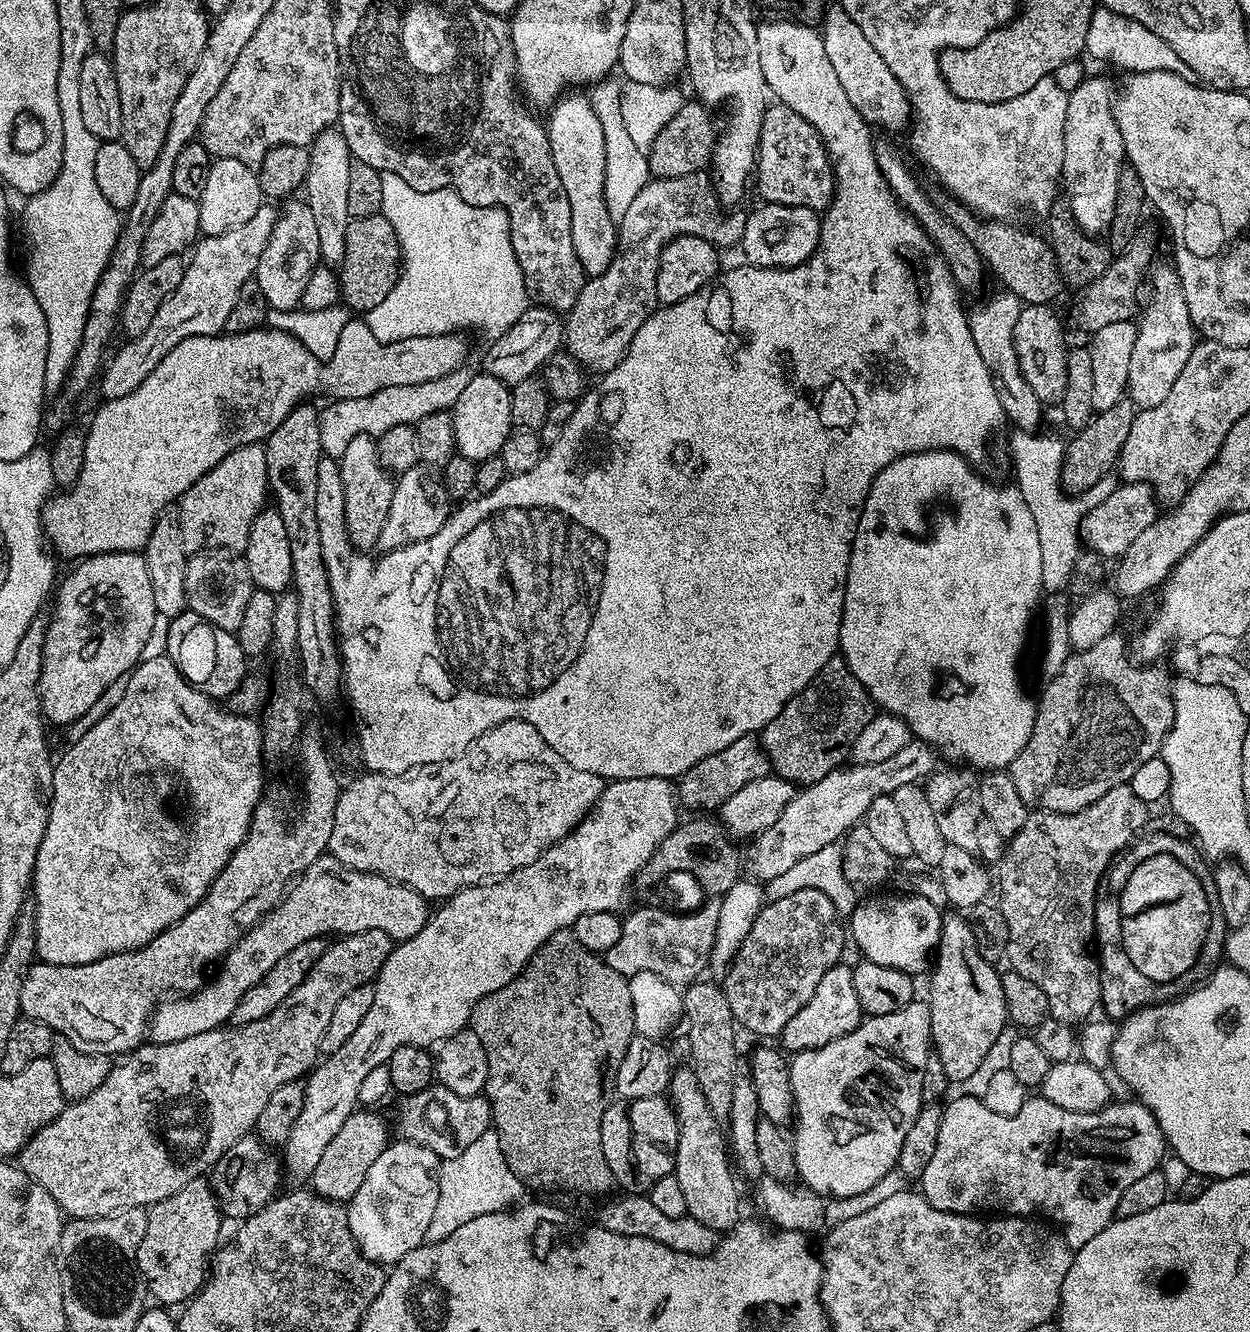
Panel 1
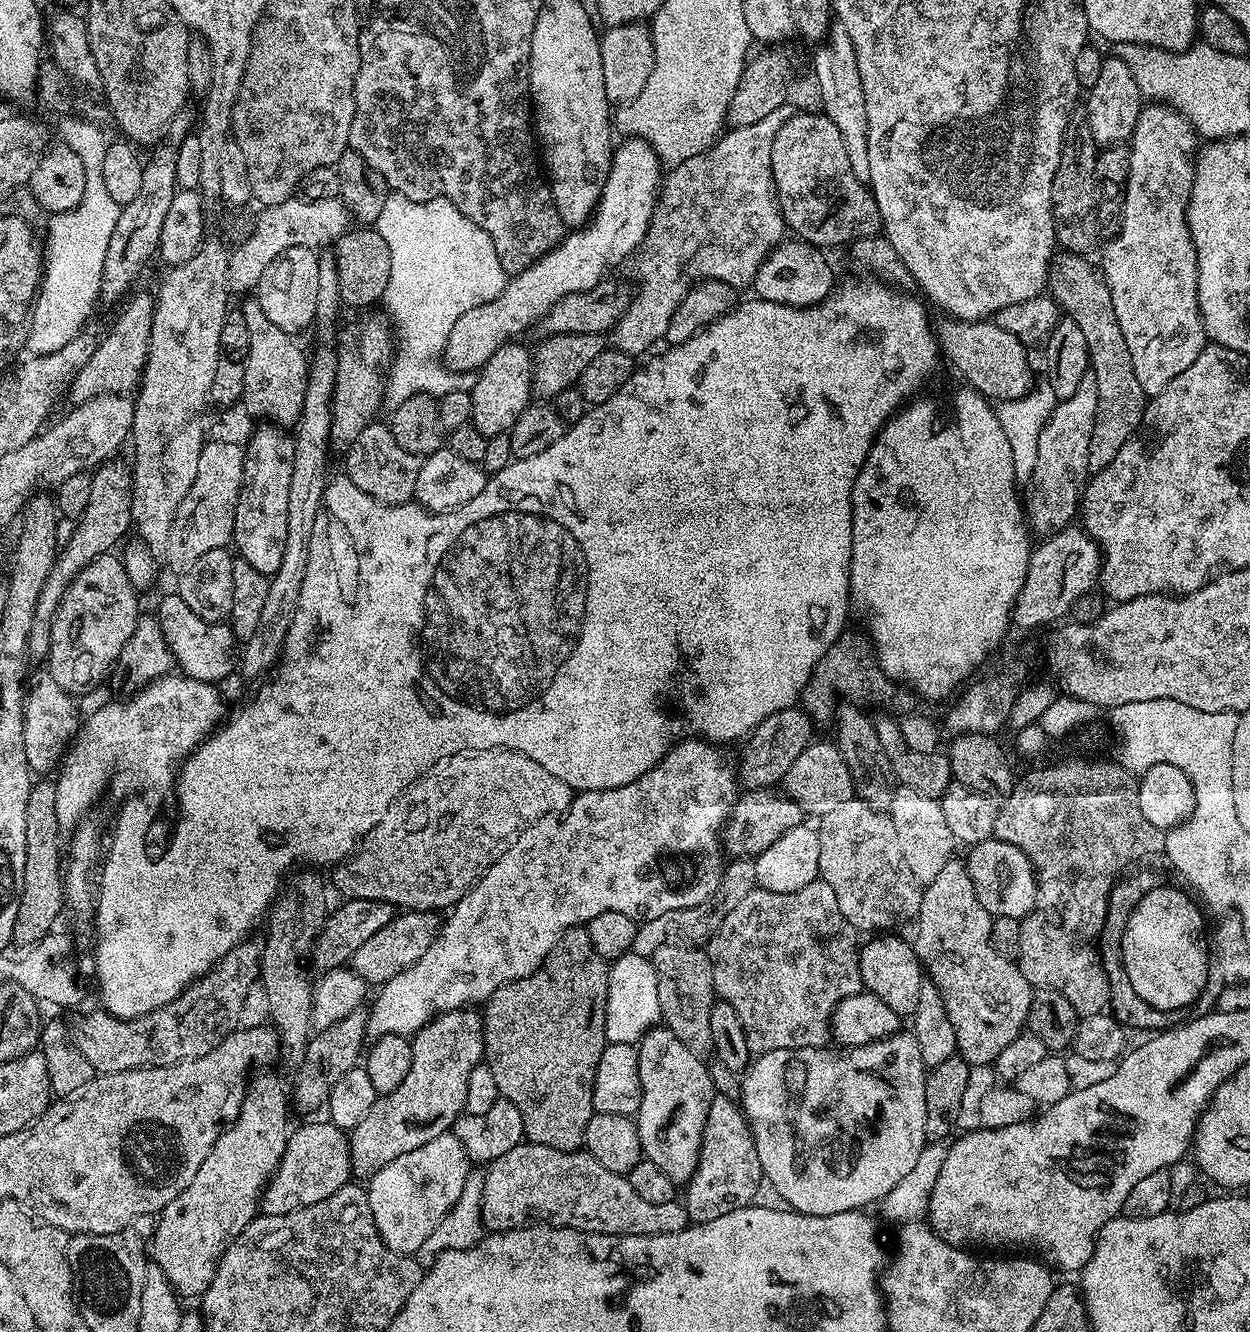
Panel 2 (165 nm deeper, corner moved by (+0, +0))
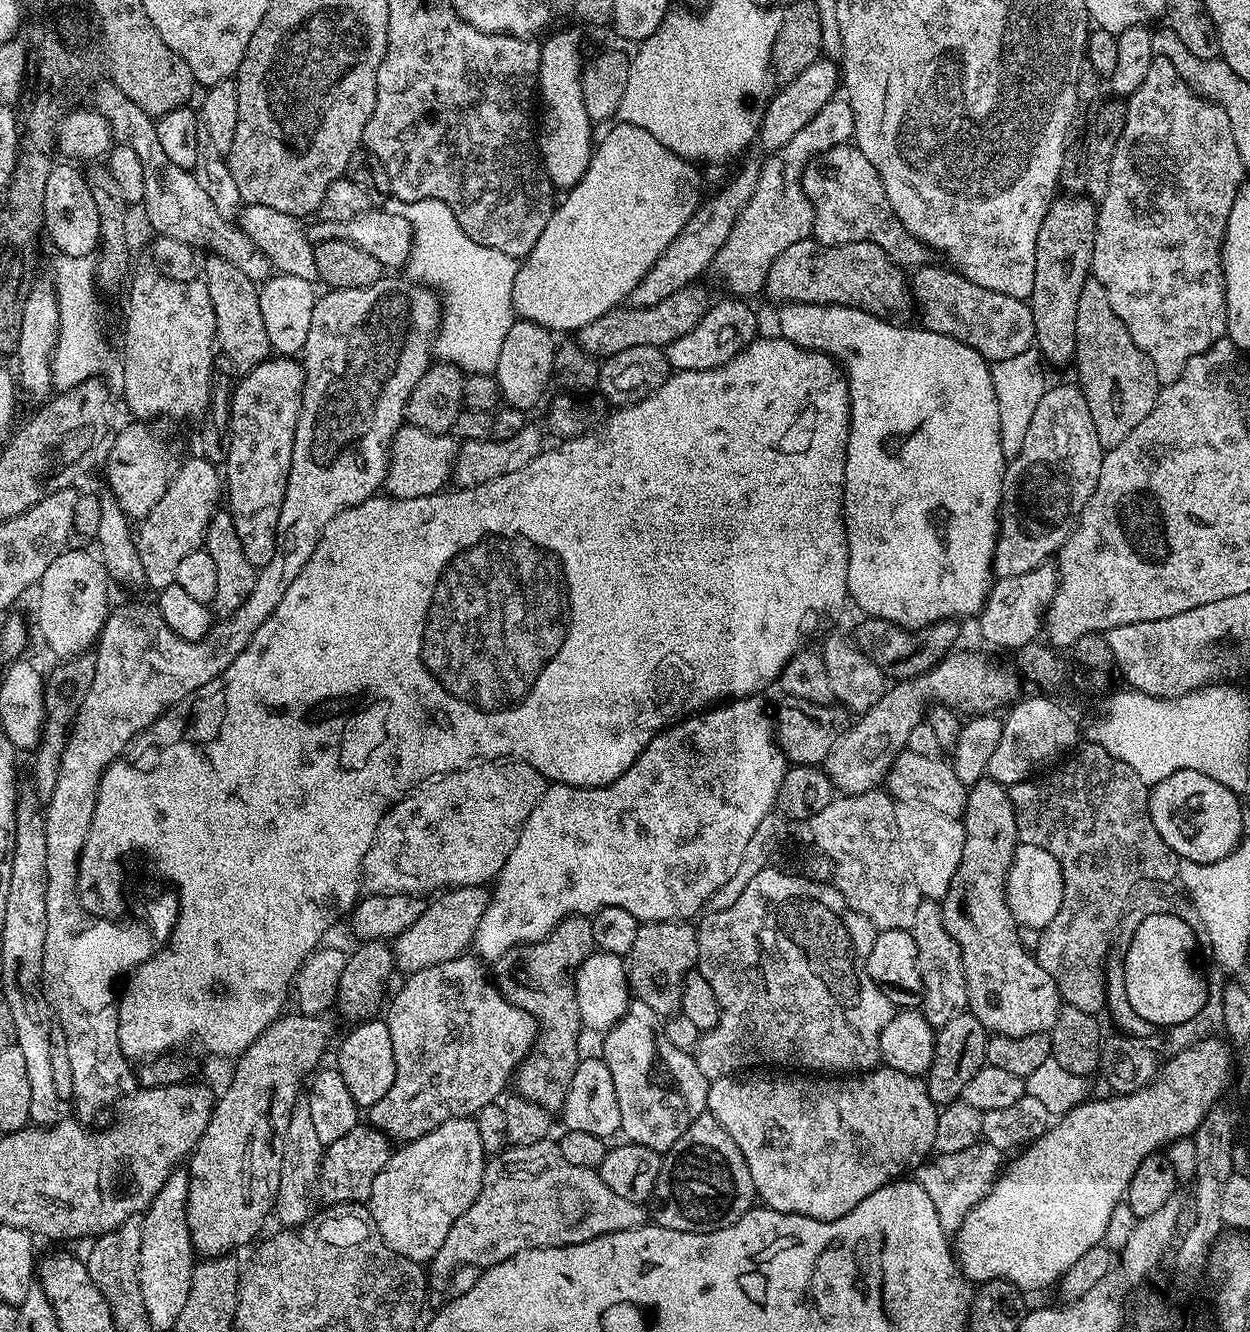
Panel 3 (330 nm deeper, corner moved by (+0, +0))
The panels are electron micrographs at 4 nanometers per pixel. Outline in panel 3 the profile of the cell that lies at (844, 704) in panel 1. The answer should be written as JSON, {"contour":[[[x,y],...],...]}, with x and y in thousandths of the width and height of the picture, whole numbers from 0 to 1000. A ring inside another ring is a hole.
{"contour":[[[696,462],[689,466],[685,471],[685,477],[683,477],[685,486],[697,492],[698,497],[707,505],[708,508],[717,512],[730,511],[733,508],[738,508],[744,504],[748,498],[751,498],[762,489],[762,483],[768,477],[768,471],[765,469],[767,468],[764,465],[752,465],[750,468],[742,468],[739,471],[732,473],[722,471],[702,462]]]}

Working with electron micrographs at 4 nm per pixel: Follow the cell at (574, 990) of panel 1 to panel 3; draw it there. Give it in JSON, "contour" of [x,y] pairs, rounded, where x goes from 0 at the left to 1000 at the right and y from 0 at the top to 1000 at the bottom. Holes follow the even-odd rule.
{"contour":[[[454,688],[435,706],[429,709],[423,709],[405,713],[402,719],[395,722],[395,736],[400,742],[400,745],[418,758],[429,765],[429,782],[426,788],[422,789],[422,794],[419,795],[411,808],[411,817],[417,824],[430,830],[434,830],[440,836],[449,834],[453,827],[453,820],[456,818],[456,809],[459,809],[459,803],[466,795],[464,790],[464,759],[462,758],[462,749],[461,748],[461,729],[469,722],[469,719],[478,714],[475,707],[475,698],[474,691],[470,688]]]}

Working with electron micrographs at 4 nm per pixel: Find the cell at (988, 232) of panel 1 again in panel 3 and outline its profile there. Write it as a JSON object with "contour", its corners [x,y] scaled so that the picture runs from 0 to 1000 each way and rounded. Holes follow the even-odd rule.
{"contour":[[[875,209],[867,212],[862,224],[860,276],[864,295],[869,299],[869,305],[872,305],[878,332],[884,338],[894,335],[894,332],[899,331],[904,323],[923,308],[930,291],[923,272],[910,263],[907,254],[904,254],[904,248],[901,248],[898,239],[891,236],[885,215]]]}

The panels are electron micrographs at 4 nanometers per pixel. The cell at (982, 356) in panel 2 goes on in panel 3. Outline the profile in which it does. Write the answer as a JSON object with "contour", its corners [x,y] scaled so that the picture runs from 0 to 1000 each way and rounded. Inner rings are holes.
{"contour":[[[651,179],[635,182],[630,188],[626,188],[622,194],[619,194],[619,200],[616,200],[616,206],[613,209],[610,218],[614,219],[618,225],[631,228],[678,228],[682,231],[690,231],[705,239],[710,238],[710,234],[720,234],[723,227],[728,225],[728,210],[724,202],[709,191],[699,182],[677,182],[663,186],[654,182]]]}

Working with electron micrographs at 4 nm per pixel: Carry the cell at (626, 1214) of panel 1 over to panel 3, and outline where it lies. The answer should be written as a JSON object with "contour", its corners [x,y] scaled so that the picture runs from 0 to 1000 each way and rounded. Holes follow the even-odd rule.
{"contour":[[[431,856],[429,859],[407,860],[388,873],[382,899],[379,899],[376,908],[373,908],[370,914],[362,917],[360,926],[357,926],[357,932],[354,932],[350,941],[344,947],[346,959],[358,958],[370,949],[378,949],[381,953],[394,952],[398,947],[407,946],[411,941],[420,940],[422,937],[449,937],[465,934],[482,926],[507,923],[516,918],[516,908],[496,899],[495,896],[491,896],[491,893],[488,893],[488,890],[482,887],[478,878],[456,875],[456,872],[448,870],[438,860],[438,856]]]}

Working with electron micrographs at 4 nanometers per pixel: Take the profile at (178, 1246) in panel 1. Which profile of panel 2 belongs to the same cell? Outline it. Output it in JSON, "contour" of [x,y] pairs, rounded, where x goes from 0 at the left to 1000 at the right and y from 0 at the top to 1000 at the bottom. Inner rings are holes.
{"contour":[[[218,803],[202,807],[195,819],[190,839],[177,849],[168,866],[165,866],[165,872],[158,875],[155,887],[126,911],[120,932],[120,946],[128,951],[142,973],[162,974],[179,938],[206,912],[208,896],[230,860],[230,829],[232,832],[229,814],[227,817]]]}

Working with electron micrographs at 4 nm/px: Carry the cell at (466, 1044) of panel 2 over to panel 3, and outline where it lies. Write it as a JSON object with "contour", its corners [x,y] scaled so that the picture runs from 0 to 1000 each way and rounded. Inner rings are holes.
{"contour":[[[378,716],[360,722],[350,722],[350,725],[341,725],[341,728],[329,730],[324,735],[326,736],[318,743],[317,748],[314,751],[313,748],[309,765],[312,781],[315,782],[317,809],[315,815],[312,815],[307,824],[293,835],[297,846],[306,850],[311,857],[334,856],[358,841],[380,839],[386,830],[401,825],[403,816],[406,814],[407,816],[411,806],[422,794],[422,789],[429,782],[429,765],[409,754],[400,745],[391,727],[390,730],[386,726],[390,727]]]}

